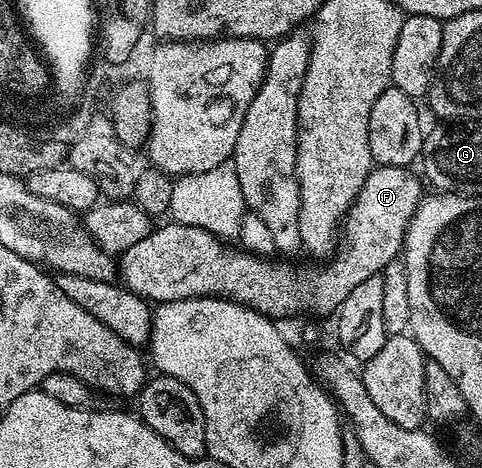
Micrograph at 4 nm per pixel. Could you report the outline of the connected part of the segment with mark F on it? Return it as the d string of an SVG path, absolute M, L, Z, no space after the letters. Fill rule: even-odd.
M375 165L371 169L370 175L360 188L360 192L356 196L353 204L348 208L346 217L342 219L340 227L340 237L336 242L336 249L332 257L325 264L310 264L314 266L306 266L297 274L292 267L289 266L289 261L278 260L282 262L270 262L269 257L249 254L247 250L239 248L234 244L227 244L217 234L208 232L204 228L196 228L195 226L180 226L177 224L169 224L170 226L162 226L151 229L148 236L144 236L144 240L139 240L137 244L132 244L132 248L128 248L120 255L120 282L127 290L133 294L138 294L139 297L145 298L151 304L161 304L163 302L175 302L176 300L184 300L185 298L228 298L231 302L239 302L241 306L252 308L256 312L260 312L263 316L270 320L279 320L278 318L290 318L293 314L330 314L333 315L340 308L340 304L344 304L344 300L348 296L348 292L352 292L352 288L356 288L356 284L360 284L364 280L368 280L372 276L381 274L382 270L388 263L397 259L402 254L402 241L406 238L406 229L412 220L412 216L416 212L416 208L421 204L424 197L424 182L417 173L413 174L413 169L404 166L380 166Z

